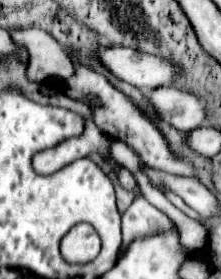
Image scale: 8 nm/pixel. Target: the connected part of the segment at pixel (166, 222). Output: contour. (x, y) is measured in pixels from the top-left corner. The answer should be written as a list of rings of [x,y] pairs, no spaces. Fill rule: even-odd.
[[[137,198],[125,210],[121,220],[123,220],[123,244],[125,244],[125,248],[137,238],[155,236],[155,234],[161,234],[161,232],[167,232],[173,228],[171,218],[143,198]]]

